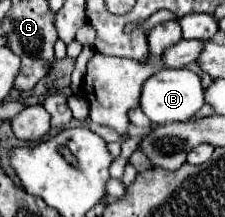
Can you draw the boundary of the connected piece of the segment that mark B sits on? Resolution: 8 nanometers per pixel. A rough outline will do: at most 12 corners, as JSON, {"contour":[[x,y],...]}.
{"contour":[[187,68],[161,70],[141,90],[151,122],[187,122],[203,86]]}

